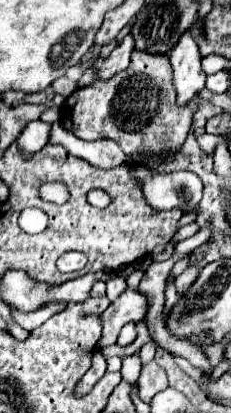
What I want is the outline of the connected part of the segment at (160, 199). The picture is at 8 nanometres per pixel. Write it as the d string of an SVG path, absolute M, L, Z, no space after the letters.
M139 167L135 177L143 183L143 195L155 209L179 207L181 211L195 209L203 197L203 181L191 171L149 173Z

